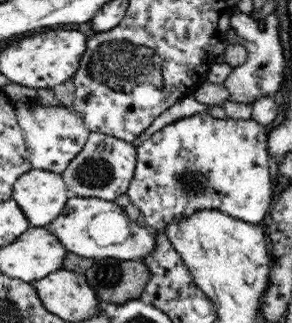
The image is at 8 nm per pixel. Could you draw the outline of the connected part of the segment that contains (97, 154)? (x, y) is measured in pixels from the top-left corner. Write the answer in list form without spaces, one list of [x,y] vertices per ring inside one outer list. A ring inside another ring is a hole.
[[[90,132],[82,152],[70,160],[70,165],[61,176],[71,196],[115,202],[118,196],[127,193],[136,166],[137,148],[132,143],[103,132]]]

